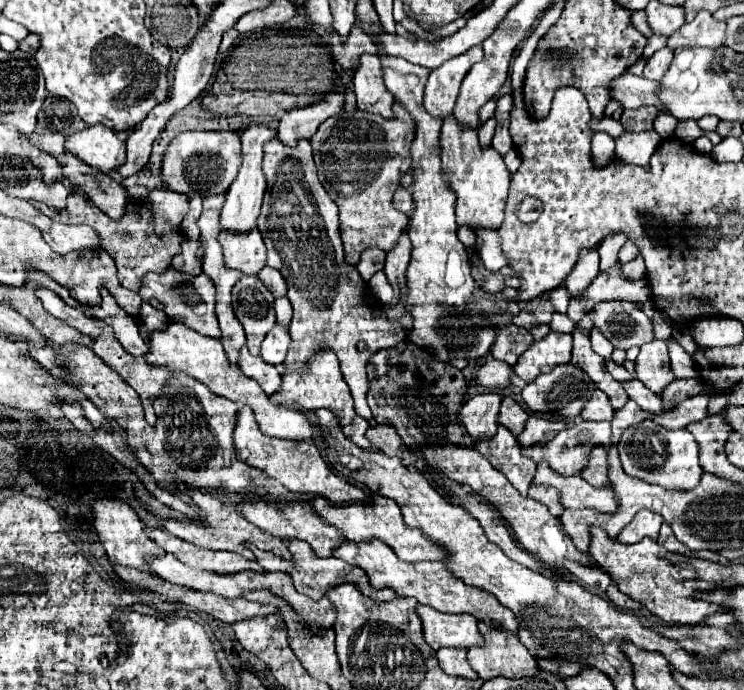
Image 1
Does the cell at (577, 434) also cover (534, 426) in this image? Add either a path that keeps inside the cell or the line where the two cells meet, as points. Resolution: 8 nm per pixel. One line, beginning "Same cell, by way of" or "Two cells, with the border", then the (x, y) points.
Two cells, with the border (523, 448), (532, 448), (534, 445), (538, 445), (538, 443), (551, 441), (551, 438), (554, 438), (559, 432), (567, 428), (568, 424)

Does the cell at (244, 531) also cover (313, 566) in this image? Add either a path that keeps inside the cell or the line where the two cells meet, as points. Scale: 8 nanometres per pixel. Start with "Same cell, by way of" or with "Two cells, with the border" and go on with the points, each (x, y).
Two cells, with the border (257, 560), (254, 553), (250, 551), (249, 546), (268, 550), (285, 560), (292, 561), (293, 554), (287, 548), (288, 541)

